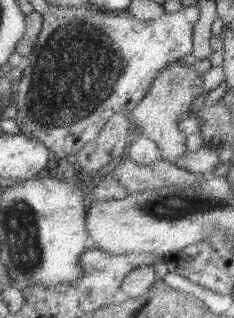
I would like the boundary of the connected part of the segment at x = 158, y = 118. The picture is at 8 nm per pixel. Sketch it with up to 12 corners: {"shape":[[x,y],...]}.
{"shape":[[171,65],[130,114],[180,166],[191,152],[180,123],[204,97],[195,66]]}

